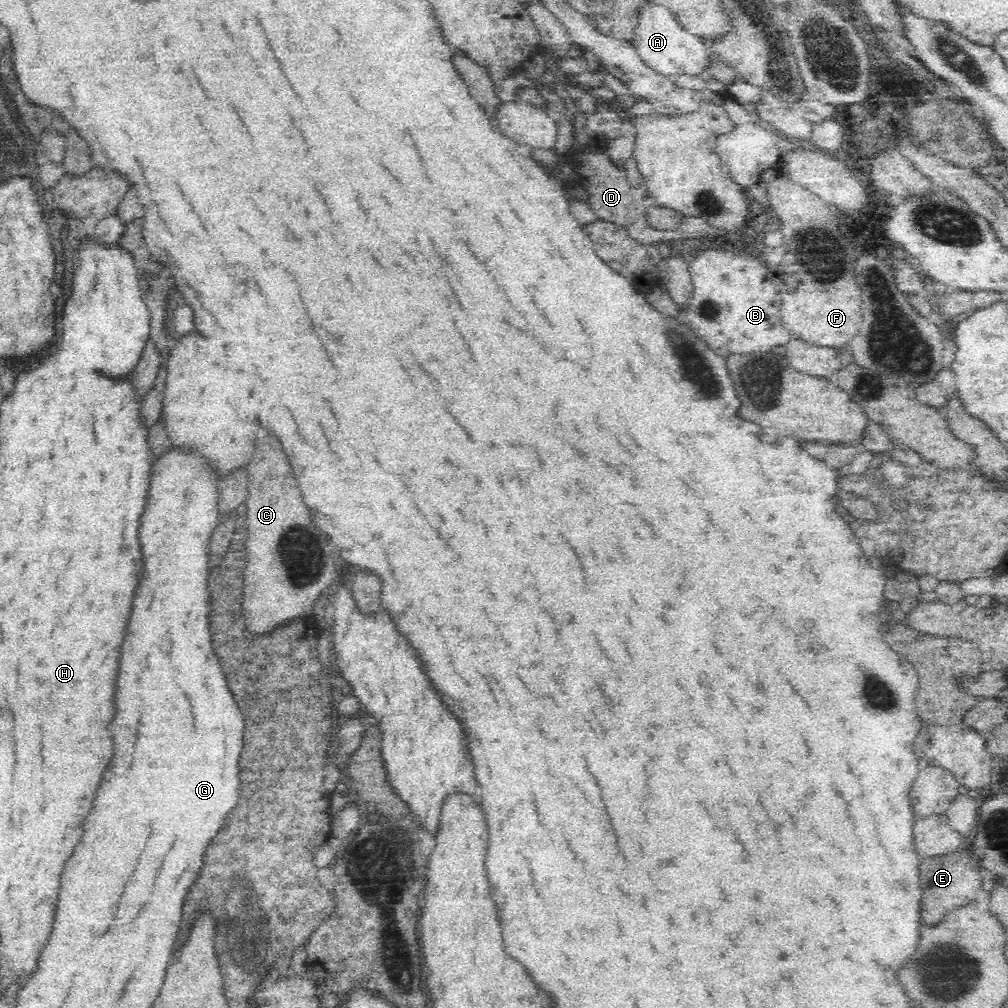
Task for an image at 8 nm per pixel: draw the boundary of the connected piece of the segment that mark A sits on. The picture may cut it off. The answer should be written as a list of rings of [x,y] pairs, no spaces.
[[[652,6],[641,9],[638,16],[636,34],[630,42],[640,62],[646,64],[650,70],[658,74],[669,75],[699,75],[704,66],[708,64],[708,50],[704,50],[702,39],[696,38],[692,33],[684,31],[680,23],[674,19],[674,15],[666,7]]]

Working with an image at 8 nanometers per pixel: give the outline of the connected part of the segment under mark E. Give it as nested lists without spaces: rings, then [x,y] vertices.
[[[958,851],[957,853],[933,856],[922,859],[918,866],[920,876],[920,922],[922,924],[938,924],[949,912],[956,908],[975,901],[983,901],[982,877],[976,868],[970,866],[970,852]]]

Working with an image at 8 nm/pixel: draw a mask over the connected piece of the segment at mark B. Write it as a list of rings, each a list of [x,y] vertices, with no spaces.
[[[714,241],[708,249],[701,250],[689,265],[694,290],[691,305],[686,312],[680,311],[678,319],[691,326],[698,336],[708,340],[710,348],[716,348],[722,356],[728,354],[754,354],[768,352],[772,346],[784,346],[790,340],[788,330],[780,324],[780,296],[776,290],[773,272],[760,264],[758,259],[750,256],[744,248],[728,247],[726,244]]]

